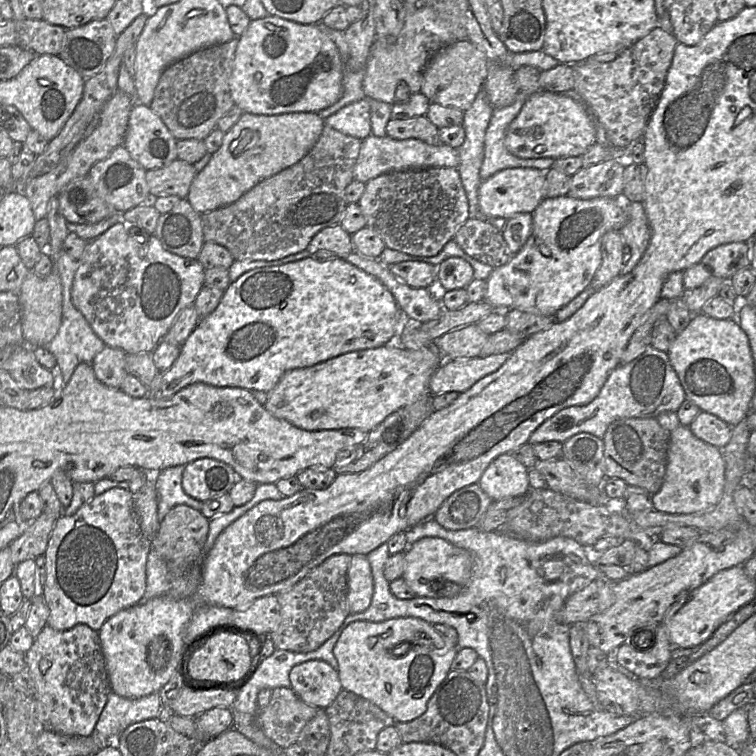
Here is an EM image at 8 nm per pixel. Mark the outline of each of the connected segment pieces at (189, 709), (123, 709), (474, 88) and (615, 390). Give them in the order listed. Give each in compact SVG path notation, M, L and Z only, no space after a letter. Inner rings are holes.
M184 682L178 697L169 707L169 713L197 717L215 707L230 707L237 692L229 690L197 689Z
M110 691L94 732L109 743L115 743L115 739L130 725L152 718L162 718L165 713L159 692L130 699Z
M468 39L455 41L440 49L427 63L423 72L423 93L431 103L444 107L458 108L465 112L469 109L478 92L483 88L487 75L486 56Z
M650 344L640 356L627 364L617 366L609 374L599 394L589 404L560 410L534 430L527 443L564 443L581 432L603 438L608 426L618 419L656 418L665 411L676 412L685 399L685 391L668 354L653 348Z

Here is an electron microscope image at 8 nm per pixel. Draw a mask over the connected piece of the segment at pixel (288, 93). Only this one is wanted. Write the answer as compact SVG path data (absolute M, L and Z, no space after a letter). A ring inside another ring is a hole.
M267 16L262 19L252 20L246 31L239 37L234 63L229 79L231 96L236 106L241 108L244 113L256 115L281 115L294 112L315 112L336 103L343 94L343 78L345 73L344 61L340 55L339 49L332 41L329 35L324 31L324 26L319 24L304 25L296 23L278 16Z

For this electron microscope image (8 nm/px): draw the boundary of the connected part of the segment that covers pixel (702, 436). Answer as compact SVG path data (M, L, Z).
M700 411L688 427L700 440L722 449L731 438L733 426L713 414Z

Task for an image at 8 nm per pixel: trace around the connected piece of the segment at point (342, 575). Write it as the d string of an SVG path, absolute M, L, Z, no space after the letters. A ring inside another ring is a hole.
M335 554L313 568L291 588L277 594L281 606L279 627L268 637L275 649L310 652L319 648L342 625L348 616L347 573L350 554Z

